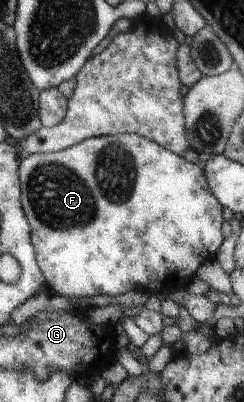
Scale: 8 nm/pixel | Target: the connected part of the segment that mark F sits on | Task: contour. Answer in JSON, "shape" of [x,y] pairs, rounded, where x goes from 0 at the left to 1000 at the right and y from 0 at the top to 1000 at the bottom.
{"shape":[[[553,331],[492,336],[414,336],[336,348],[295,366],[213,381],[127,381],[82,396],[82,468],[94,473],[94,515],[131,552],[131,595],[148,609],[148,647],[164,669],[201,699],[201,714],[250,736],[488,736],[529,721],[635,716],[643,701],[676,701],[709,711],[709,721],[758,721],[766,701],[799,682],[799,672],[857,642],[881,642],[898,607],[914,602],[906,562],[914,562],[914,510],[873,483],[852,448],[816,410],[766,403],[742,386],[668,368],[643,351],[623,351]]]}

